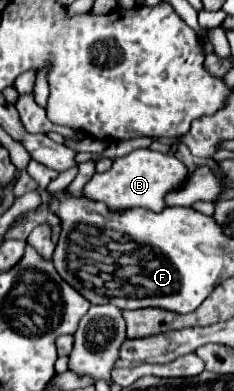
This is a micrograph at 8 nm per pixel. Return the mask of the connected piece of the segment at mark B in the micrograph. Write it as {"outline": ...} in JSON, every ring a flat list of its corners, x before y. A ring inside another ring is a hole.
{"outline":[[137,149,125,157,115,159,109,171,95,173,93,179,85,185,83,195,95,201,101,201,115,211,143,207,159,213,167,207,165,197,173,191,179,191,187,181,187,175,189,175,187,167,179,159,175,159,175,155,159,153,151,149]]}

